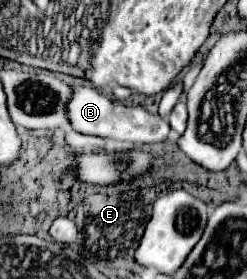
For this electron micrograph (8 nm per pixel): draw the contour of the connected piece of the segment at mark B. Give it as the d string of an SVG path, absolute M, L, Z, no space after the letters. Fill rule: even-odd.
M74 86L72 98L68 100L68 106L66 106L66 114L76 132L102 136L110 140L152 144L152 142L164 142L170 134L168 120L160 118L158 114L150 114L142 106L124 106L122 102L114 102L90 86Z

